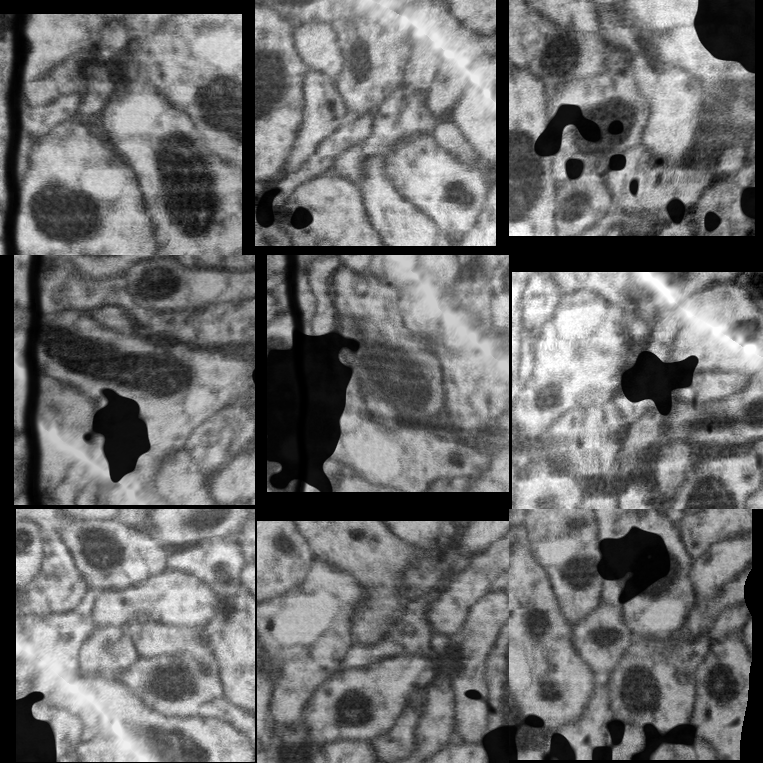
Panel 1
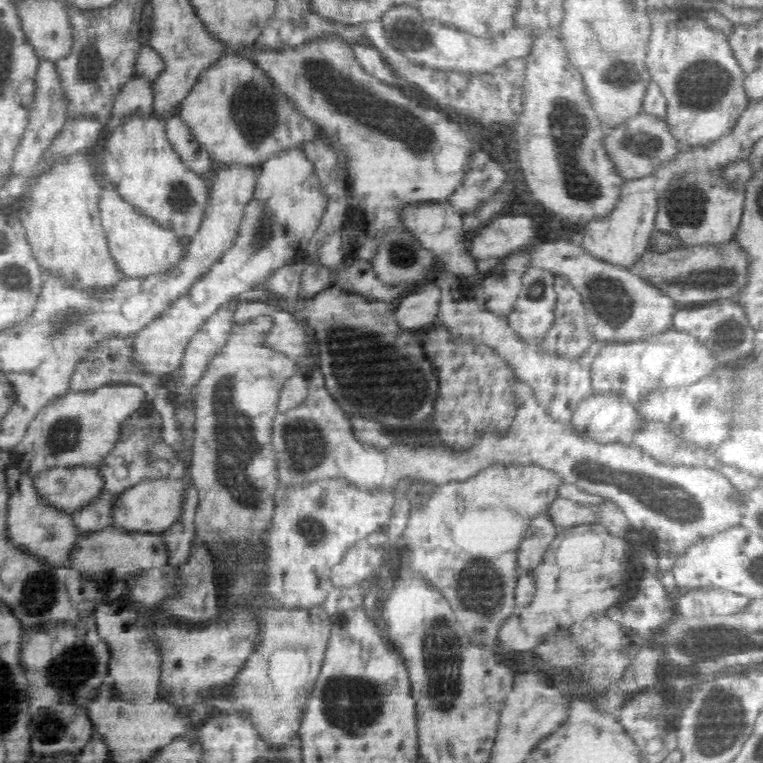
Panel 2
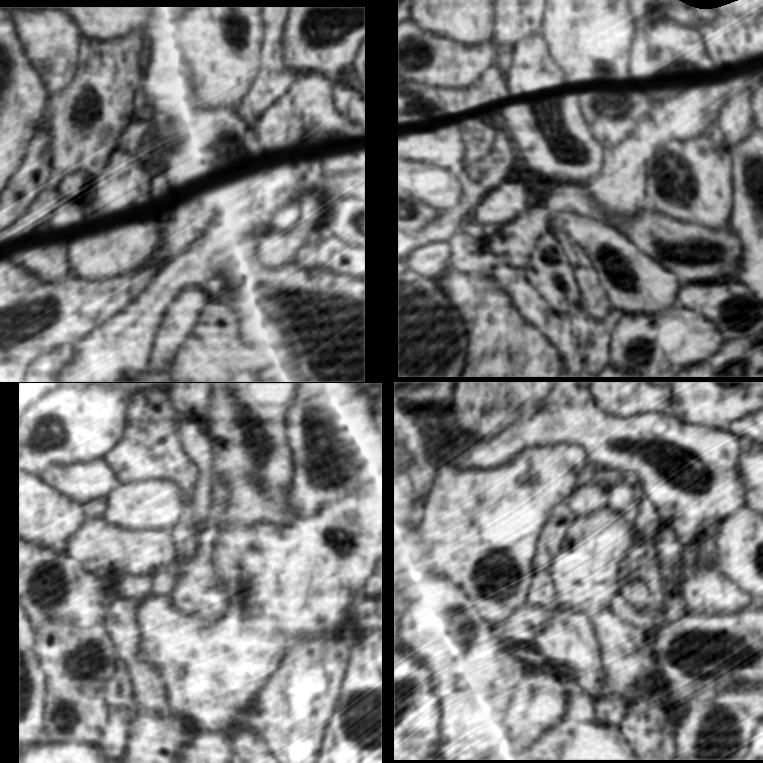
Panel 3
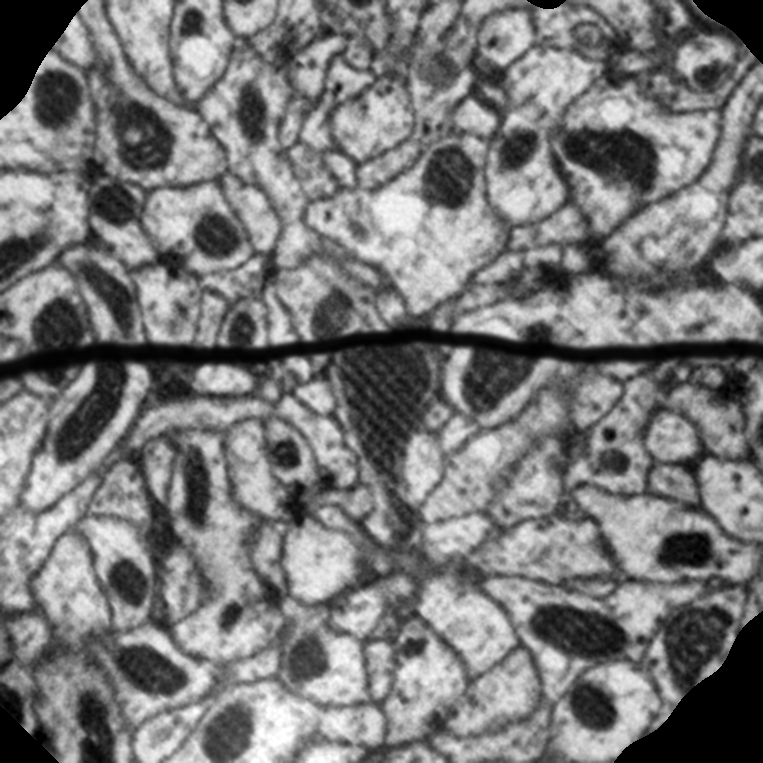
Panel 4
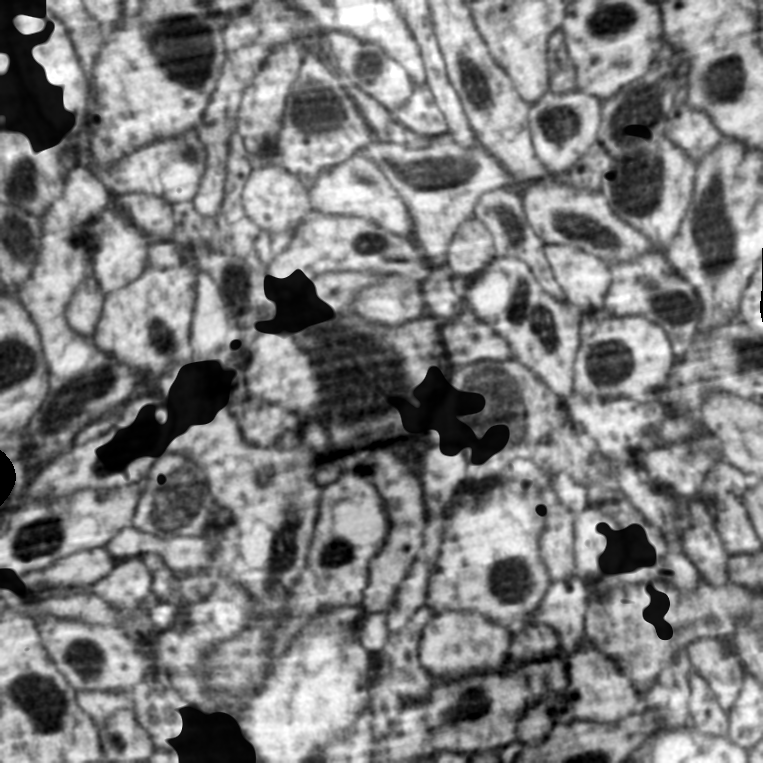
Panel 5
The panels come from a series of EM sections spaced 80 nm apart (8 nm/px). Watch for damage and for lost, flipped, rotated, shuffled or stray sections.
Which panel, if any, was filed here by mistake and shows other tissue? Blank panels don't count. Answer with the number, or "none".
none

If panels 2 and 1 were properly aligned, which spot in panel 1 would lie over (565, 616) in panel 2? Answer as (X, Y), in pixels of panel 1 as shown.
(565, 401)

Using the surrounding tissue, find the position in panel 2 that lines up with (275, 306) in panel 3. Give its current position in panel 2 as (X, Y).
(311, 332)

